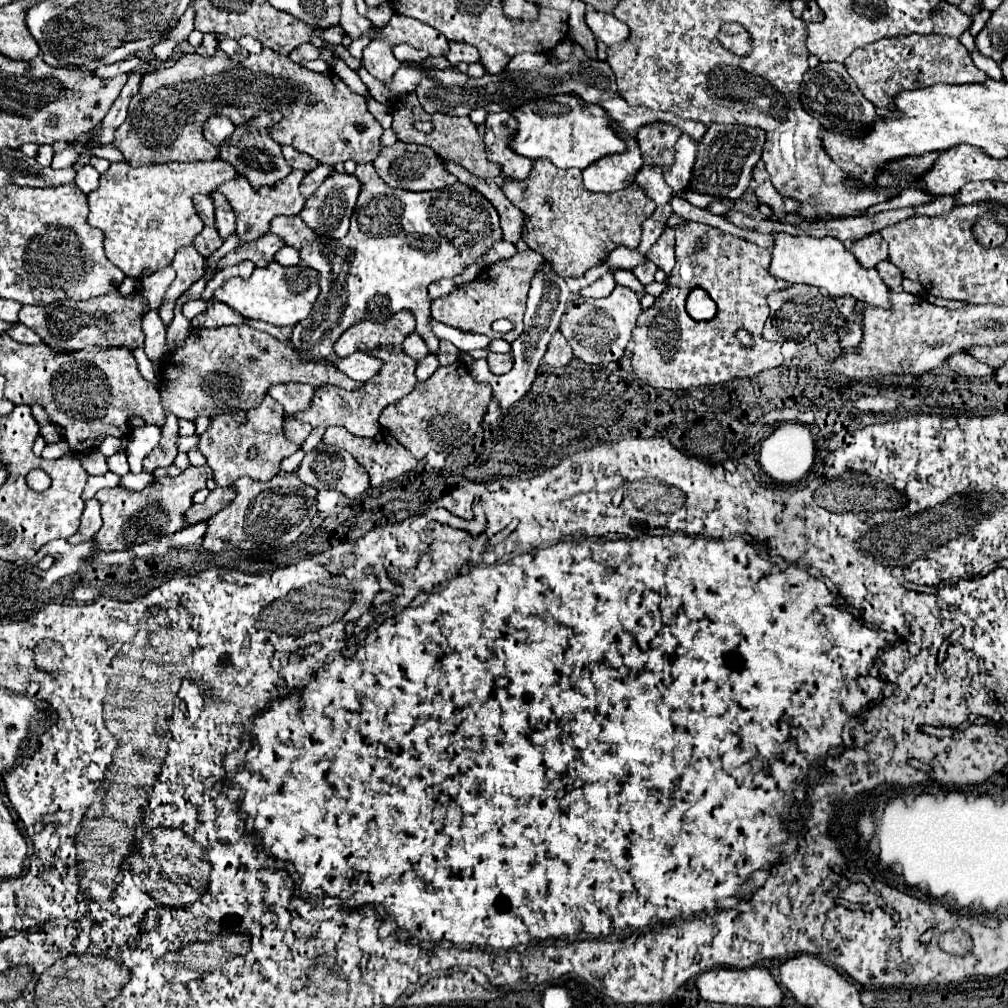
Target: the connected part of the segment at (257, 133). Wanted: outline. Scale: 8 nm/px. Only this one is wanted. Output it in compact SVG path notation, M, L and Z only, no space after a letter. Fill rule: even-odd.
M258 112L258 116L254 116L254 120L250 120L250 124L240 124L234 130L234 136L230 136L230 140L226 140L226 144L222 144L222 148L218 148L220 158L226 160L236 172L238 176L244 176L250 186L254 190L258 190L260 186L272 186L274 182L282 180L284 176L290 174L290 164L286 164L280 144L274 142L266 128L270 128L270 124L274 124L272 120L280 120L280 112L274 114L266 114L266 112Z

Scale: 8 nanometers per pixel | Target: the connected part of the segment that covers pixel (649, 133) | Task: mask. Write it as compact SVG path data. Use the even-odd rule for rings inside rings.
M646 124L646 128L640 128L636 138L640 152L644 156L646 164L654 164L660 168L670 168L672 166L672 148L674 142L682 130L676 124Z

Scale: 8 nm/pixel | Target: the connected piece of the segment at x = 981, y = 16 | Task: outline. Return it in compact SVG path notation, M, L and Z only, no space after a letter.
M978 10L978 12L974 14L974 18L972 18L970 34L972 34L972 36L976 36L976 34L982 30L982 26L988 22L988 18L990 18L990 12L986 12L986 10Z

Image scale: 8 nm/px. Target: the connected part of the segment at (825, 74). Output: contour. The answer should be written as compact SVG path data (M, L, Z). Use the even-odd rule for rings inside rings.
M820 62L816 68L808 70L804 74L800 98L802 98L804 110L810 116L814 116L828 132L838 132L846 136L864 136L870 124L878 120L874 104L862 96L858 86L846 72L844 64L840 62Z

